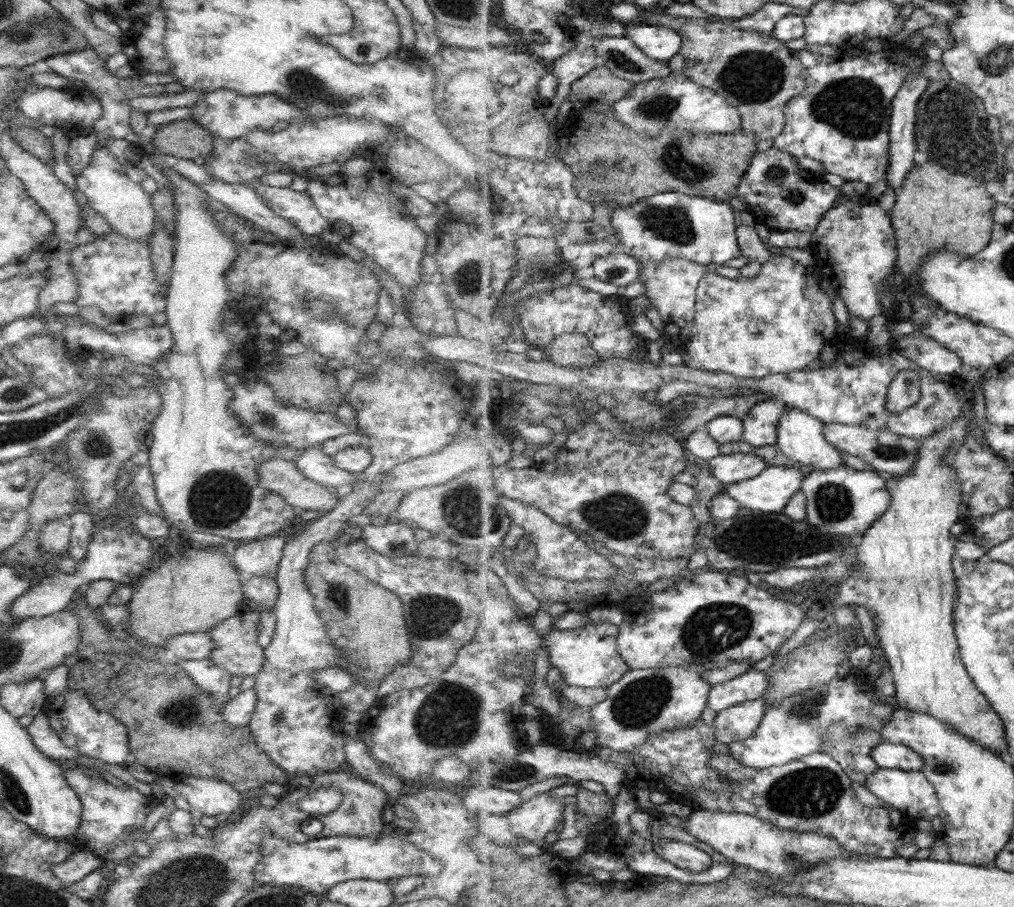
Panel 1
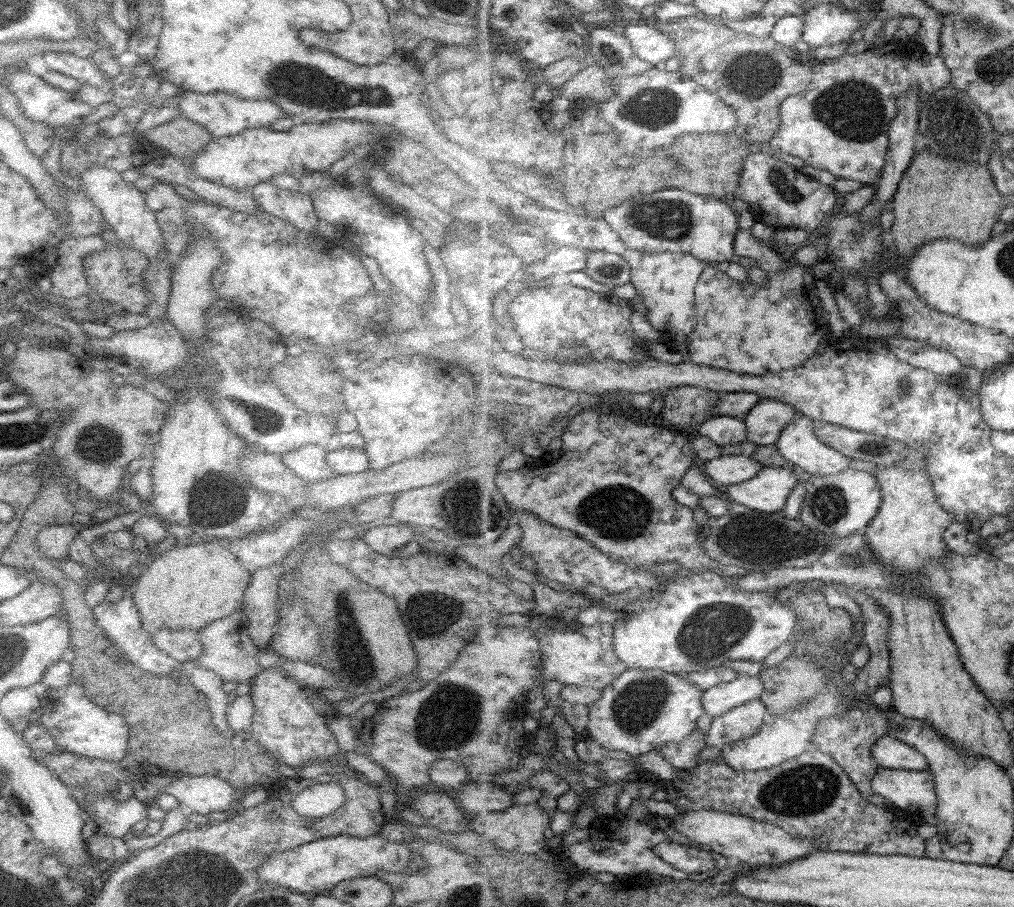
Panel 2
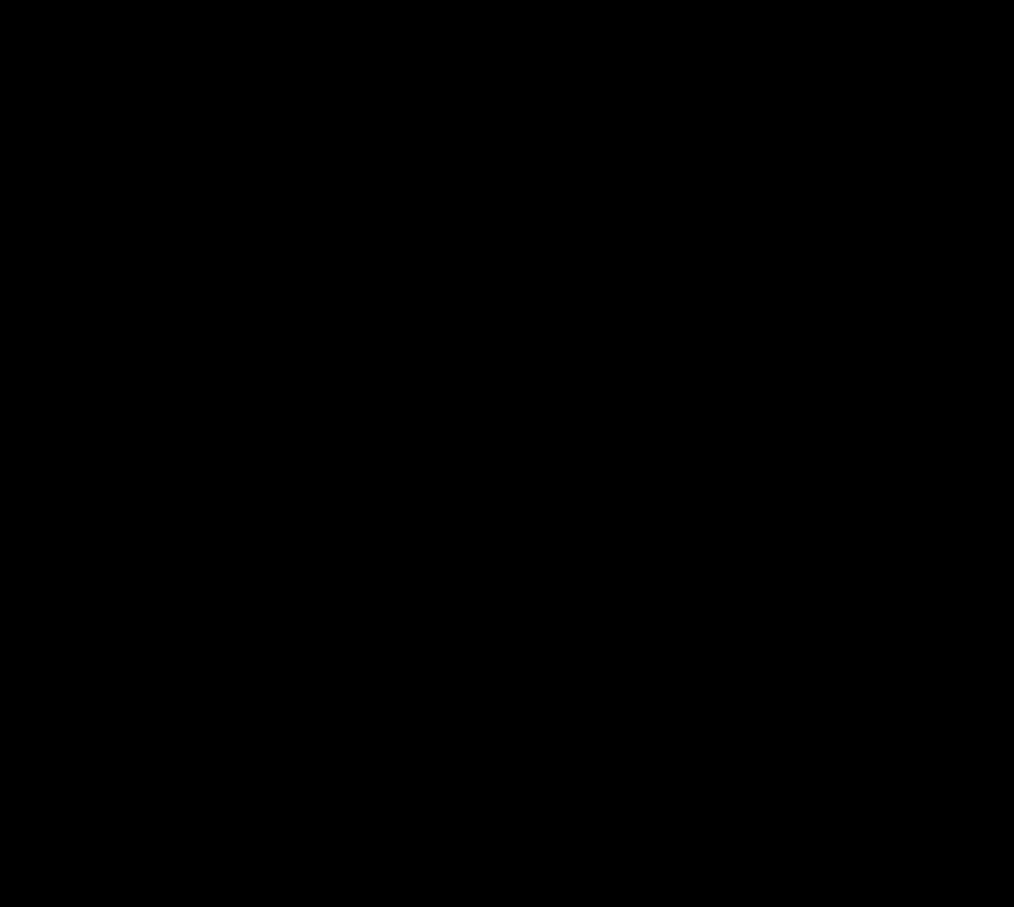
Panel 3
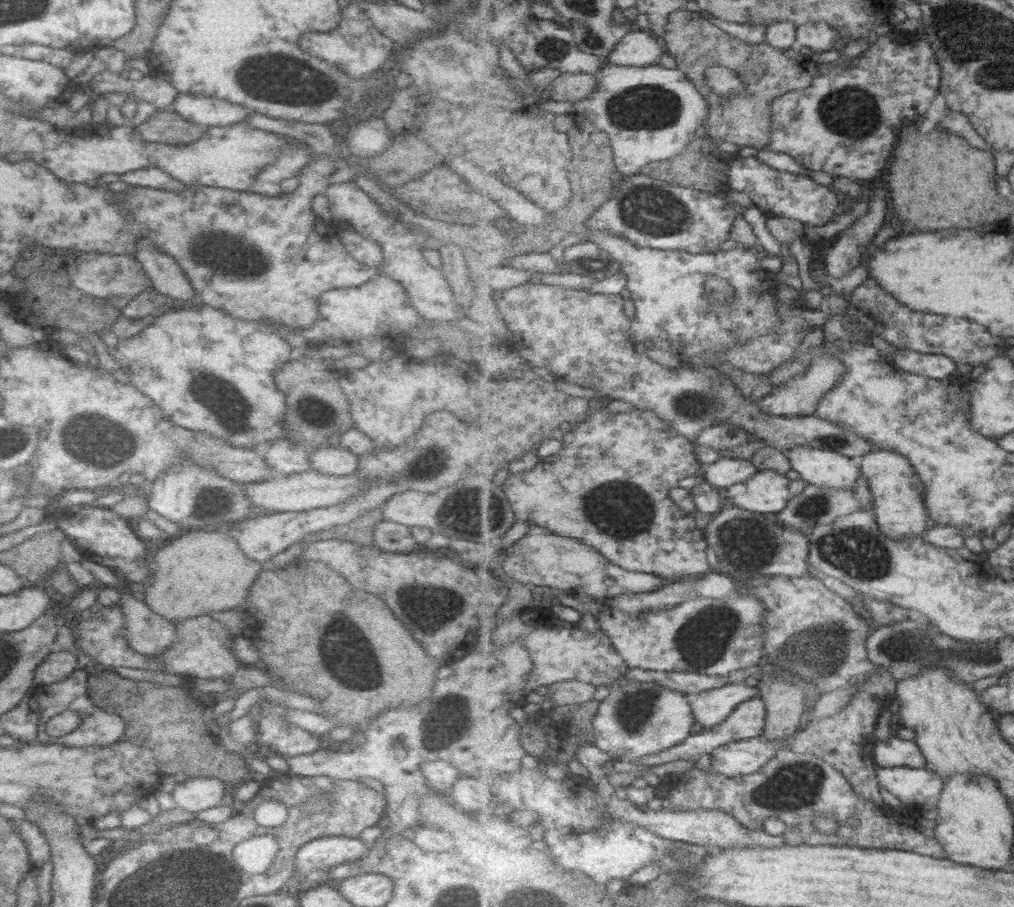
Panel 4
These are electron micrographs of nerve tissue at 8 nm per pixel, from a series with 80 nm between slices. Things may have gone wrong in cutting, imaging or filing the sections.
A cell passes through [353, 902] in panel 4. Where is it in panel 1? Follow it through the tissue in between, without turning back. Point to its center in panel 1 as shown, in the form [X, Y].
[365, 897]

